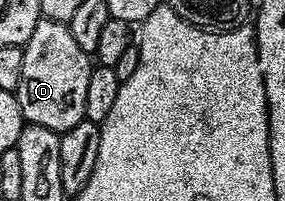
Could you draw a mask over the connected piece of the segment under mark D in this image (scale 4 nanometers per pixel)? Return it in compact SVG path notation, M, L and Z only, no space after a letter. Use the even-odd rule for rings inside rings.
M43 18L33 36L22 46L25 65L21 68L21 84L17 95L24 119L33 125L62 132L84 121L85 92L93 62L73 40L70 25Z

